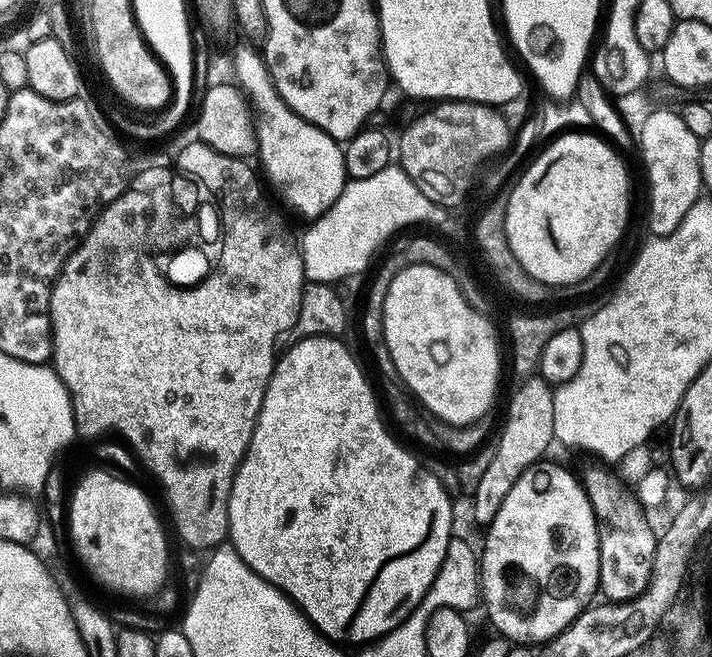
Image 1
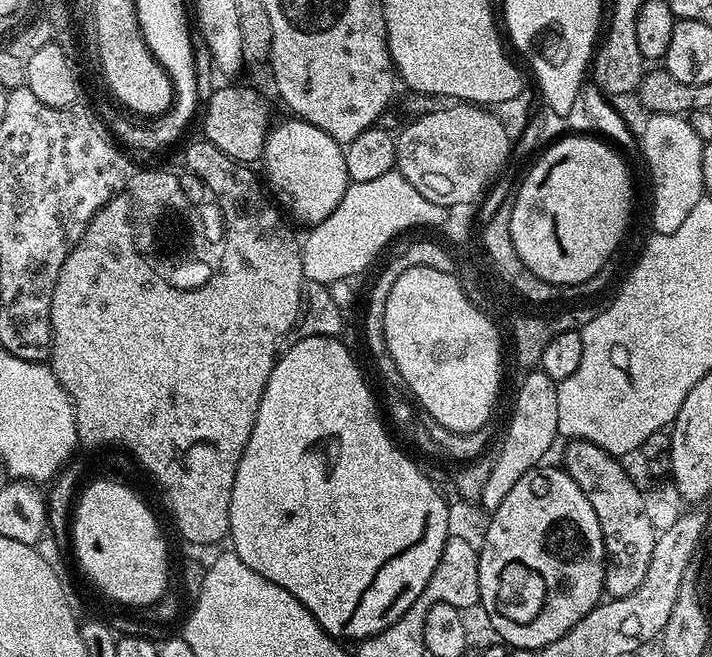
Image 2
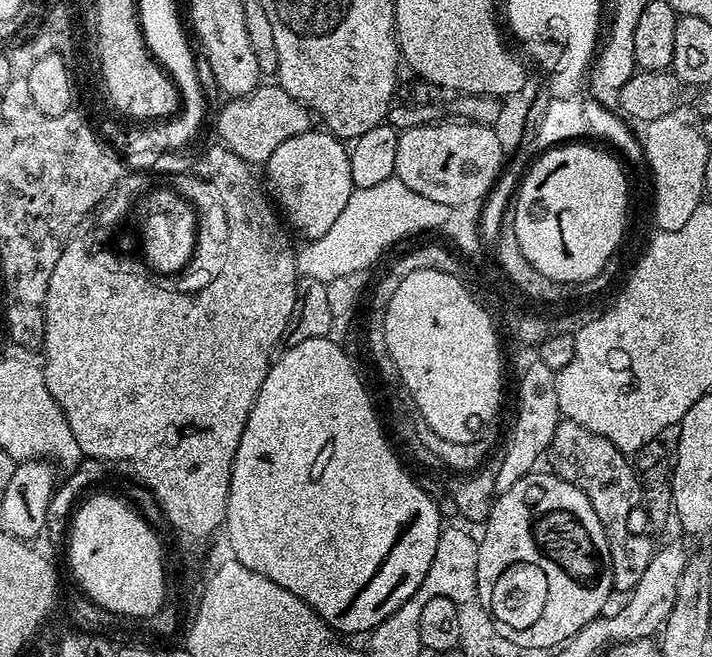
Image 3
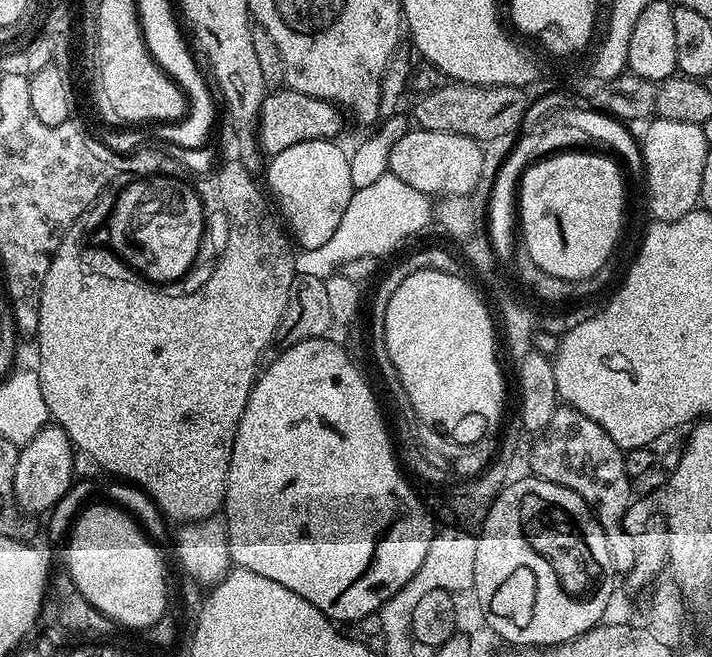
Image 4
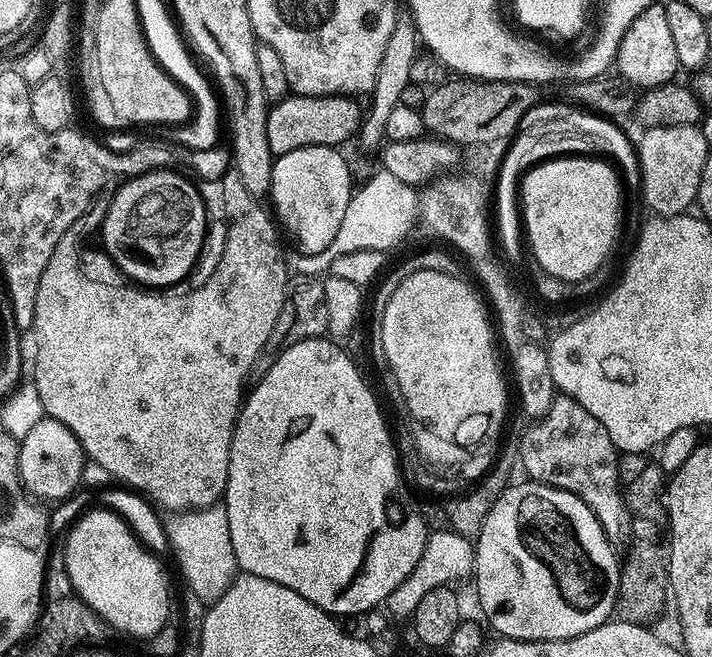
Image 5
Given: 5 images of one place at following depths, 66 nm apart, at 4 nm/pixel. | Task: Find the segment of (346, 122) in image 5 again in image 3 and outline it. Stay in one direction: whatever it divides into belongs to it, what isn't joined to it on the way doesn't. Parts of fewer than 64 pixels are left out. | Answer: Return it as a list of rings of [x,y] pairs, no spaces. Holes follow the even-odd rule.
[[[261,83],[248,96],[232,98],[220,112],[216,120],[216,132],[225,148],[229,148],[238,158],[253,166],[267,165],[270,154],[290,138],[309,131],[313,127],[313,117],[302,102],[290,98],[279,83]]]

